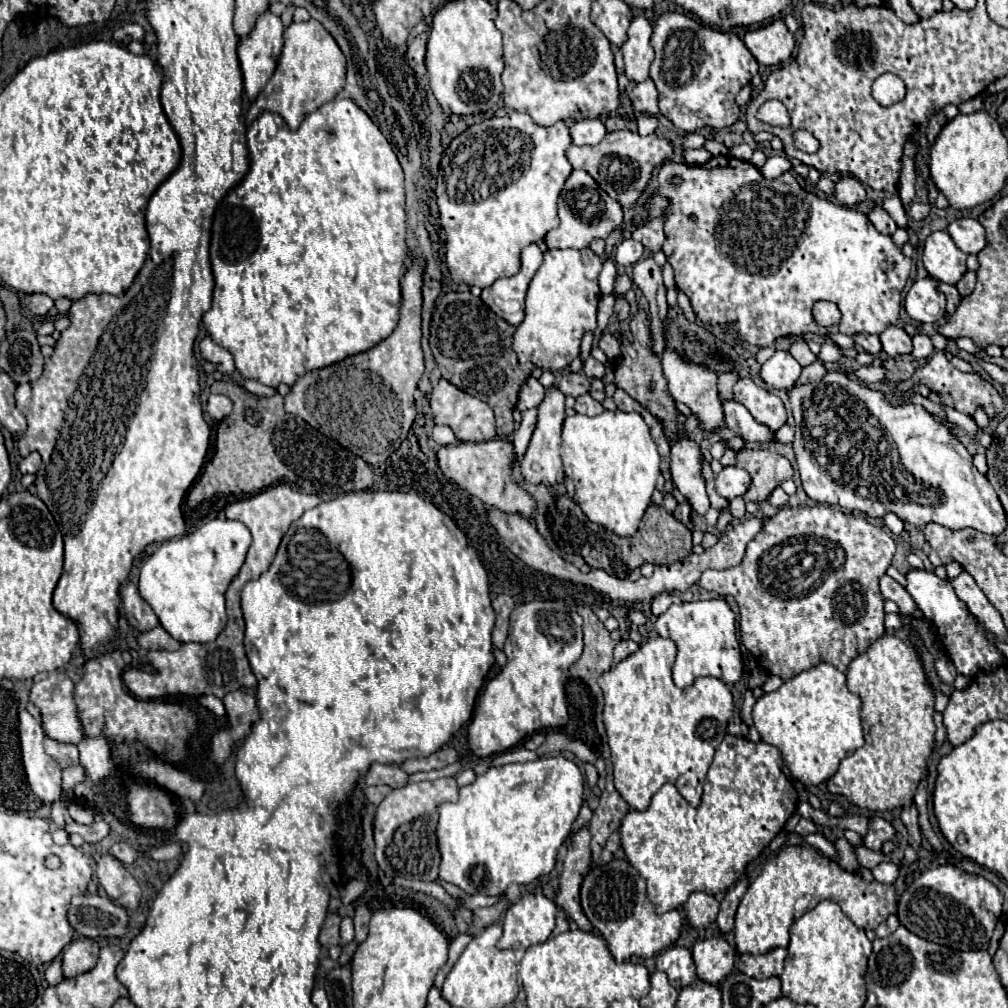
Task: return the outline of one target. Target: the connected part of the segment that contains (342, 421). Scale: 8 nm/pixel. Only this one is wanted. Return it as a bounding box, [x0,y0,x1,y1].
[284,260,424,466]

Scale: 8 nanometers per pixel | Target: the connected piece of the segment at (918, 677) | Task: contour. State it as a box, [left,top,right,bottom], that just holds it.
[828,634,934,812]

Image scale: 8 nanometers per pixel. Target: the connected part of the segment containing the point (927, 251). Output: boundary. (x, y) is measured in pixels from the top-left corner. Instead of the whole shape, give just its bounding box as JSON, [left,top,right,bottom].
[922,232,966,284]

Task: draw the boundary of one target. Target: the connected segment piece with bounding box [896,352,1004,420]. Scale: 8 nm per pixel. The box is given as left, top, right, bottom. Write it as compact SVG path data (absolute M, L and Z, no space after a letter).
M936 352L936 354L928 360L928 364L926 364L924 368L918 368L918 370L912 374L910 380L898 382L898 384L896 384L896 394L898 394L898 396L906 396L914 386L920 386L920 384L928 386L928 388L930 388L932 392L936 392L936 394L950 394L952 400L954 400L954 408L956 408L958 412L962 412L962 414L968 414L968 416L974 416L974 412L976 412L978 408L984 408L986 414L988 414L988 418L994 420L996 416L1000 416L1000 412L1002 412L1002 408L1004 408L1002 396L1000 396L998 390L994 388L992 380L984 378L984 376L982 376L980 372L976 372L976 370L974 370L974 372L960 372L958 368L954 368L954 366L948 362L948 358L944 356L944 352Z

